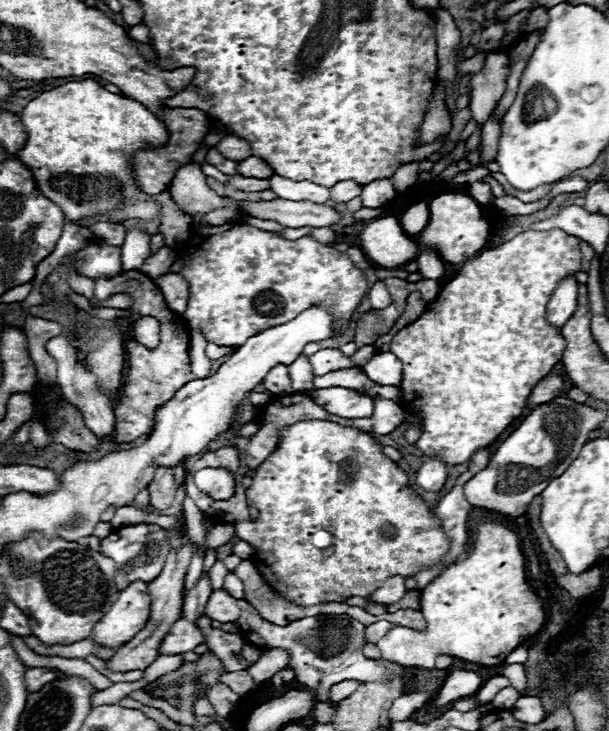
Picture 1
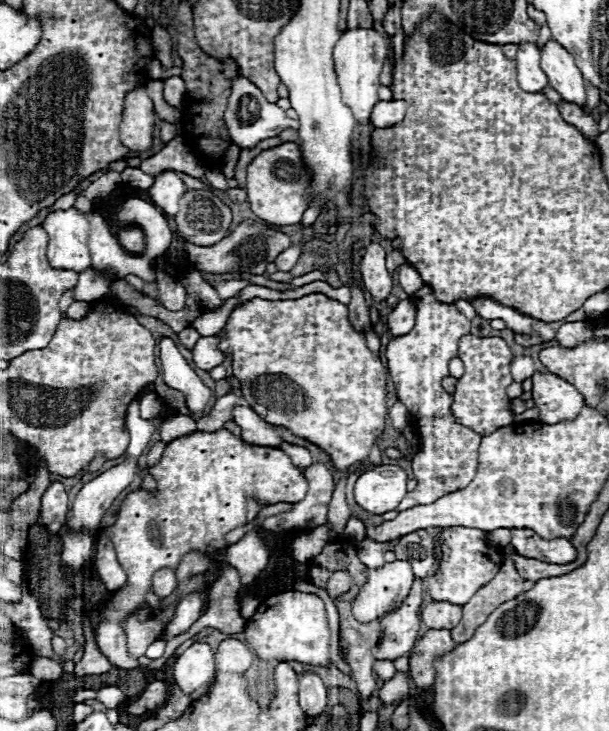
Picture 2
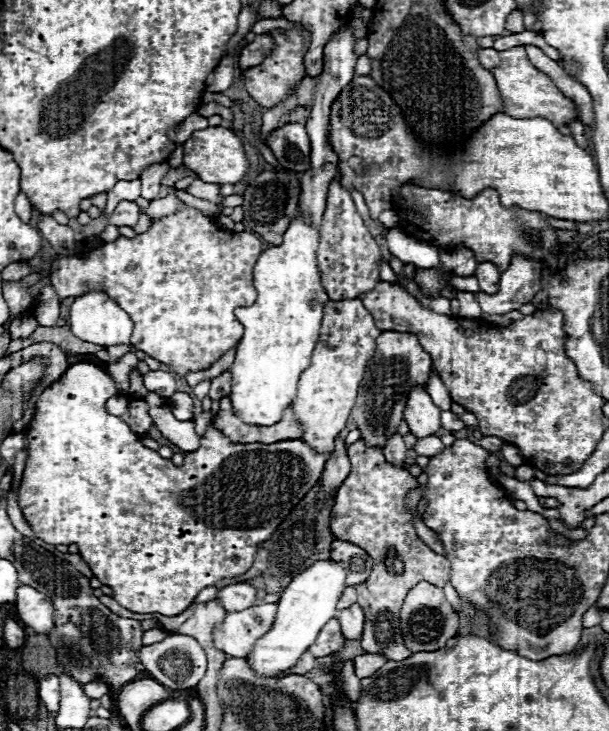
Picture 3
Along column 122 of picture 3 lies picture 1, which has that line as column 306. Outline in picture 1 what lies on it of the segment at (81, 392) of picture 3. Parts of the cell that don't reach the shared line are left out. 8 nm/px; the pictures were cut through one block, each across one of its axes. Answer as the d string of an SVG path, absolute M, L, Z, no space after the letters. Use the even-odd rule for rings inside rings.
M306 420L306 422L298 422L298 424L290 426L288 430L284 430L282 442L278 444L278 450L274 450L274 454L270 454L258 466L258 472L254 476L252 486L246 490L246 498L258 508L260 516L257 519L235 524L235 535L255 548L254 562L256 562L260 574L270 584L270 588L274 588L274 592L280 594L284 600L288 600L292 604L298 604L298 606L314 606L314 604L324 604L324 602L344 602L352 596L370 596L386 578L390 578L390 576L414 576L422 568L430 568L430 566L440 564L450 550L450 538L444 534L438 516L432 514L430 506L408 484L406 472L400 470L396 466L396 462L388 460L382 454L382 446L374 438L370 438L368 434L364 434L356 428L346 428L346 426L340 426L340 424L334 424L334 422ZM318 530L326 530L326 532L332 534L334 540L328 548L316 548L312 544L312 534L318 532Z

